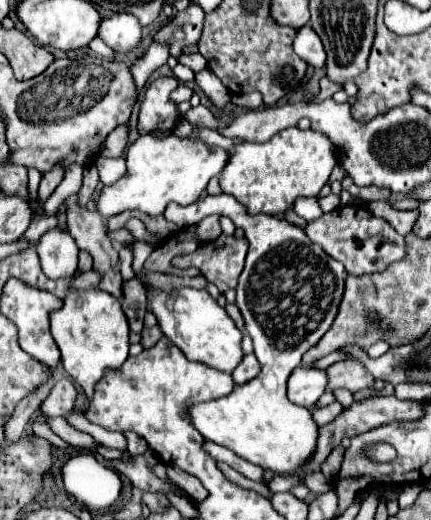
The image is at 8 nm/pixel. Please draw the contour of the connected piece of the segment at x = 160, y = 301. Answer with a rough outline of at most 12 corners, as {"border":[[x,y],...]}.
{"border":[[146,286],[188,360],[228,374],[242,332],[206,290]]}

